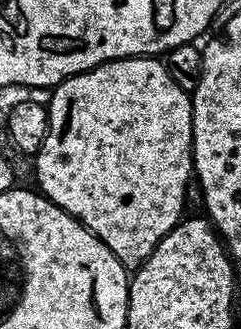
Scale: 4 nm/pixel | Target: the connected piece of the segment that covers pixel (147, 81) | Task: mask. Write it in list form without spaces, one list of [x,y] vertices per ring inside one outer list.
[[[130,56],[128,60],[108,60],[105,64],[101,64],[97,68],[93,68],[89,72],[81,72],[77,76],[67,78],[63,83],[58,84],[56,88],[52,89],[53,97],[47,105],[49,110],[49,129],[47,130],[47,138],[43,142],[43,146],[37,151],[35,157],[35,179],[37,178],[40,191],[47,197],[53,204],[58,204],[67,214],[71,214],[77,219],[78,222],[84,224],[89,231],[93,232],[100,238],[103,243],[109,247],[114,254],[119,258],[119,262],[124,264],[126,269],[135,270],[138,266],[145,261],[145,259],[155,250],[155,246],[166,234],[175,227],[176,224],[182,219],[185,212],[184,206],[184,188],[190,182],[191,177],[194,175],[193,171],[193,102],[190,93],[185,92],[179,86],[175,86],[175,81],[172,80],[171,74],[167,74],[164,63],[160,59],[150,58],[148,56]]]

